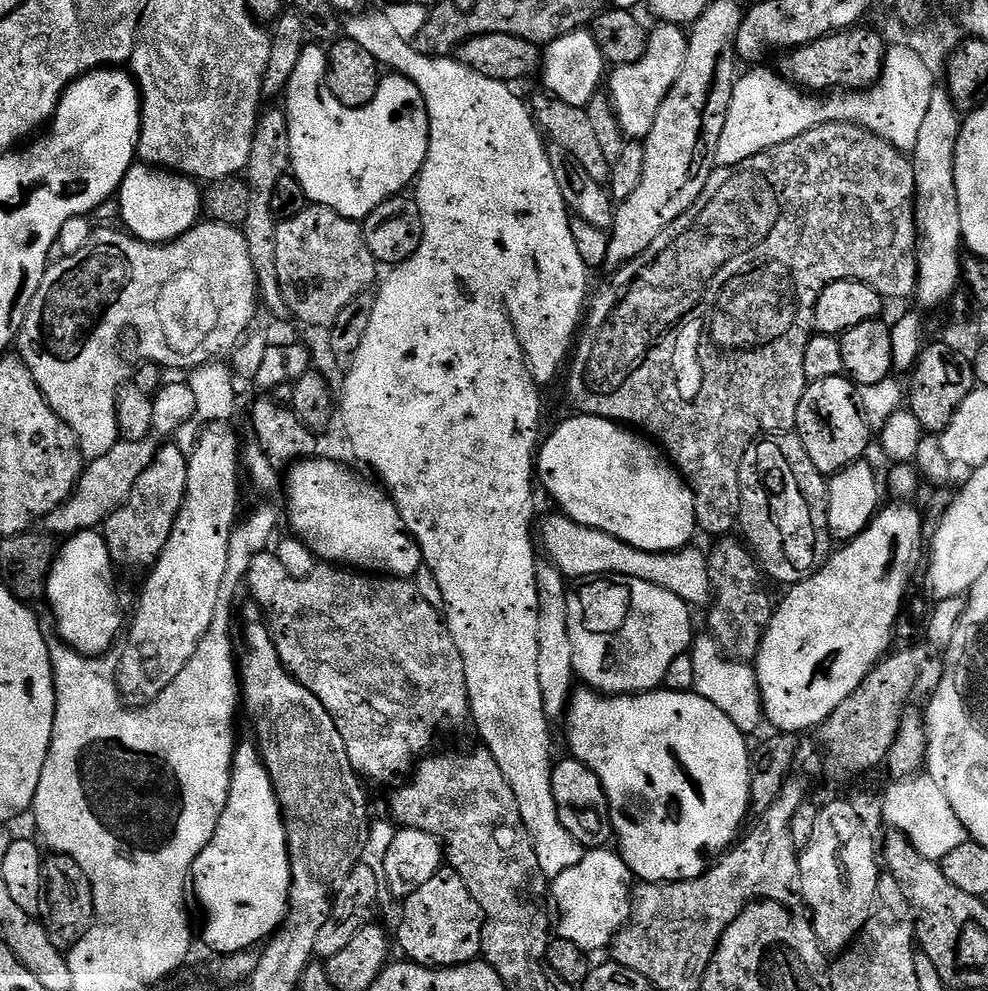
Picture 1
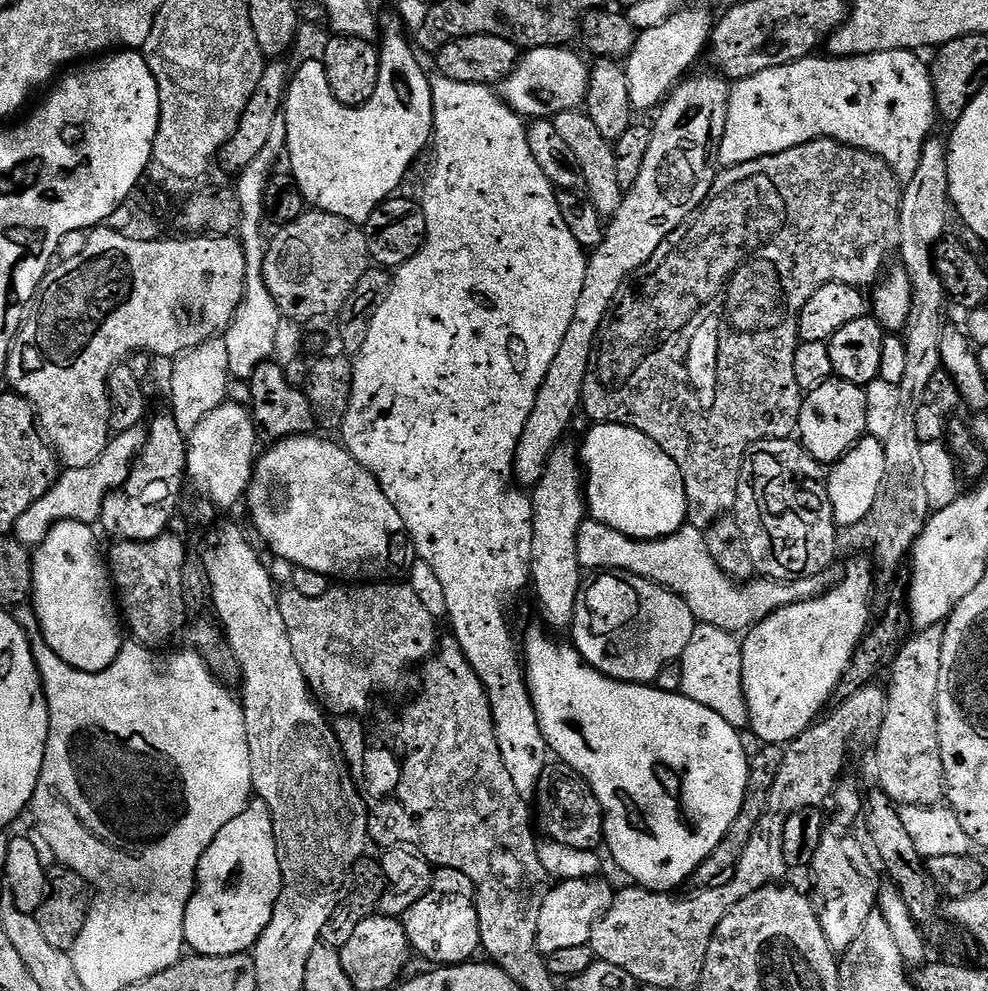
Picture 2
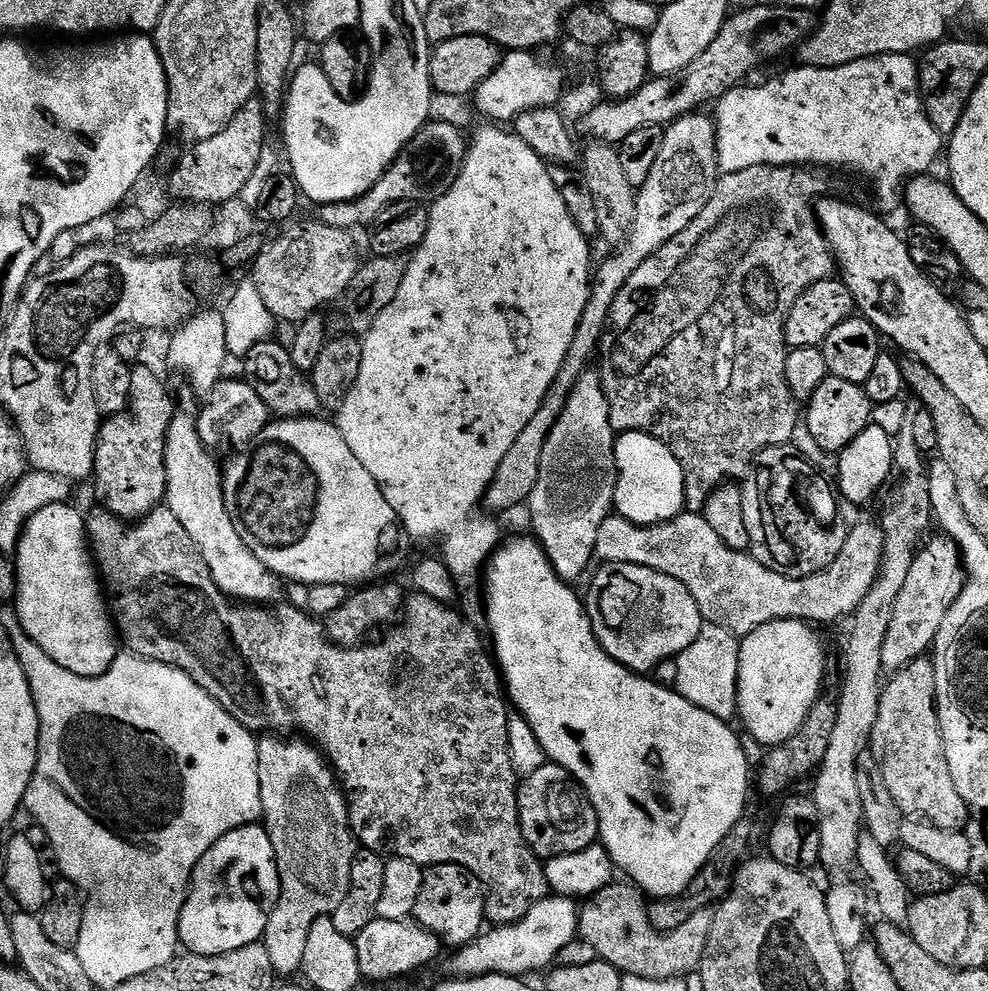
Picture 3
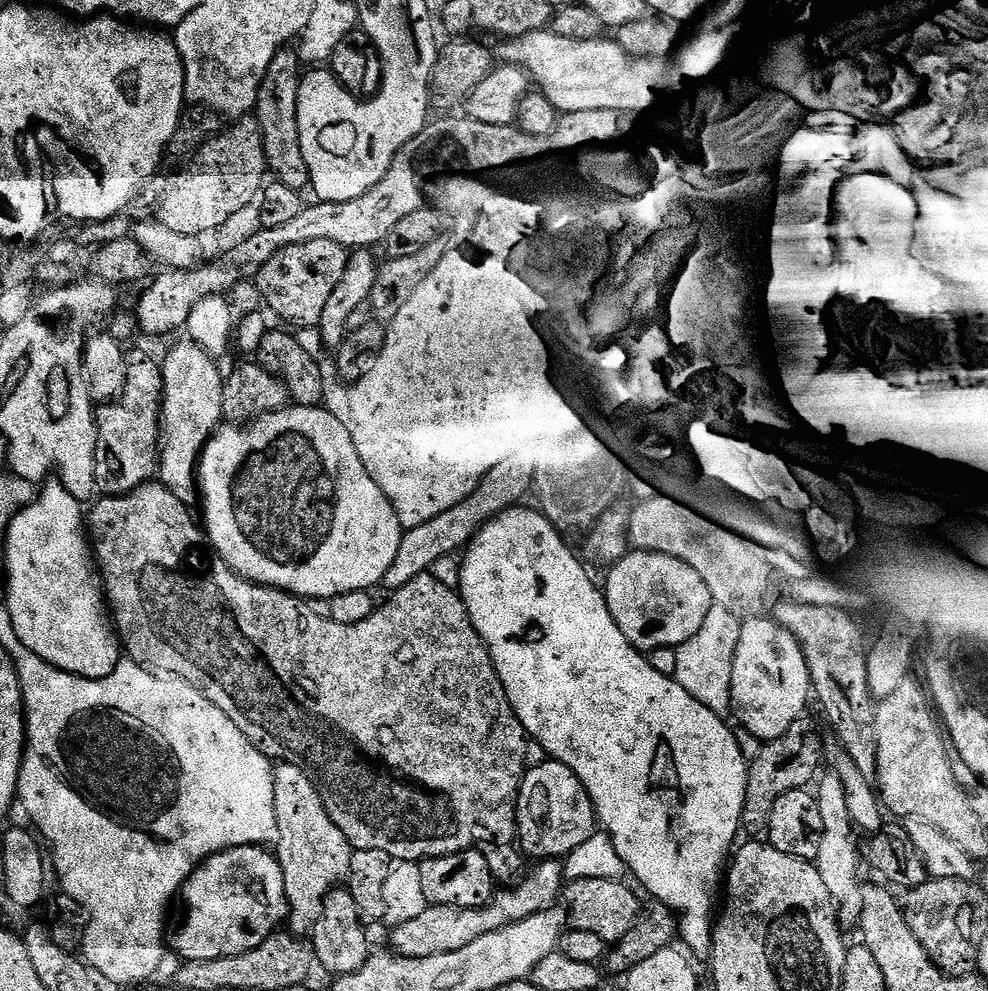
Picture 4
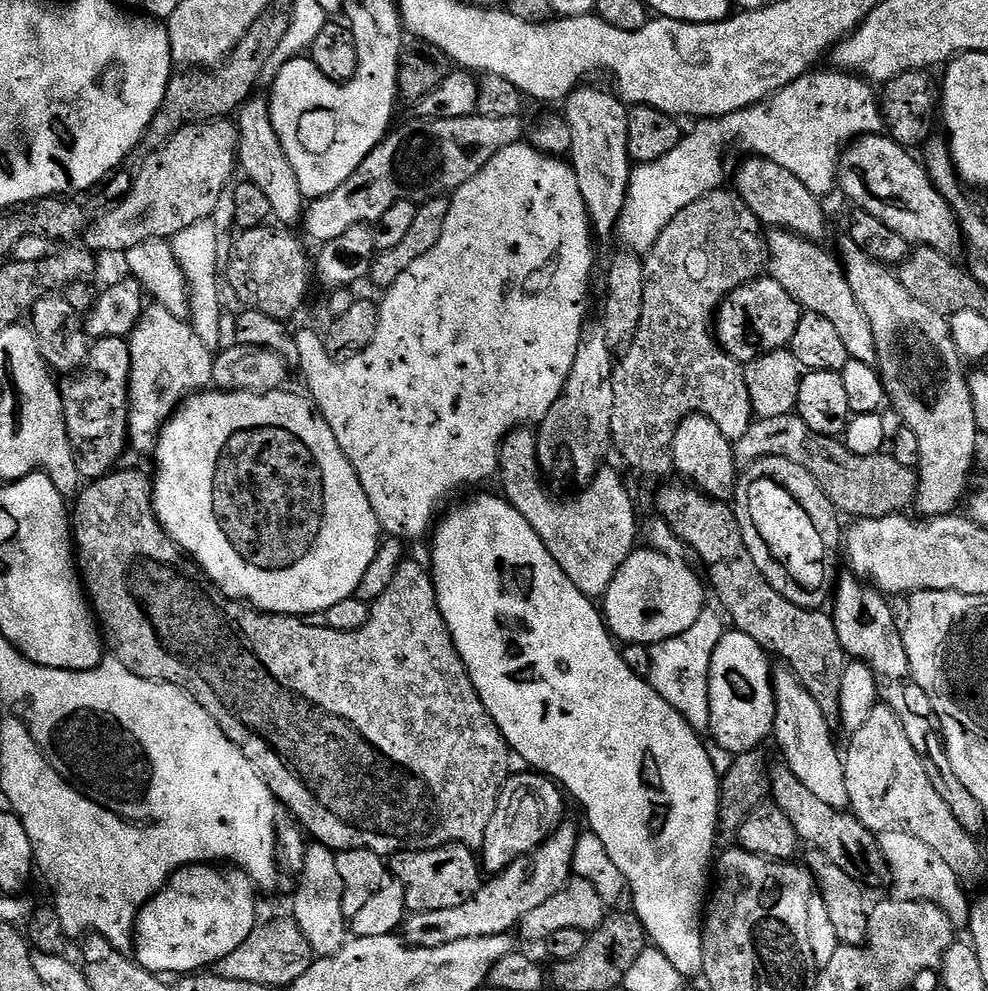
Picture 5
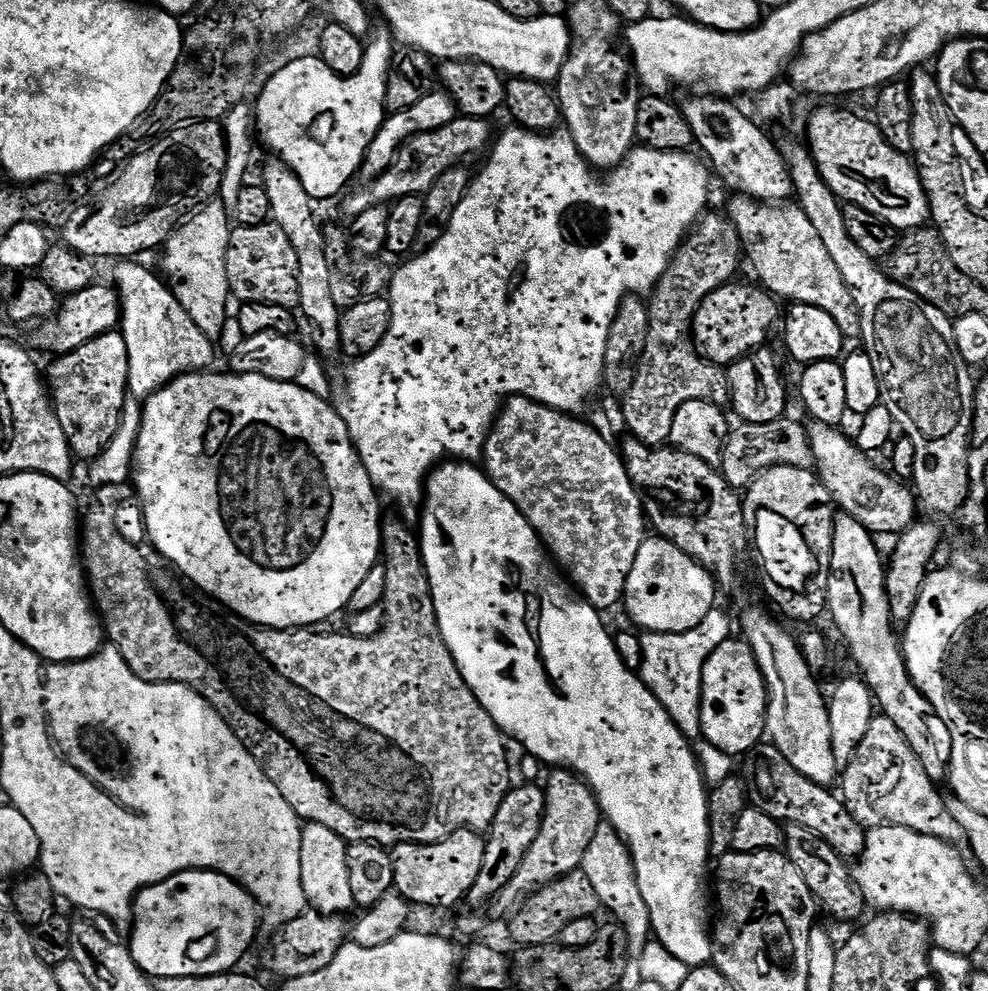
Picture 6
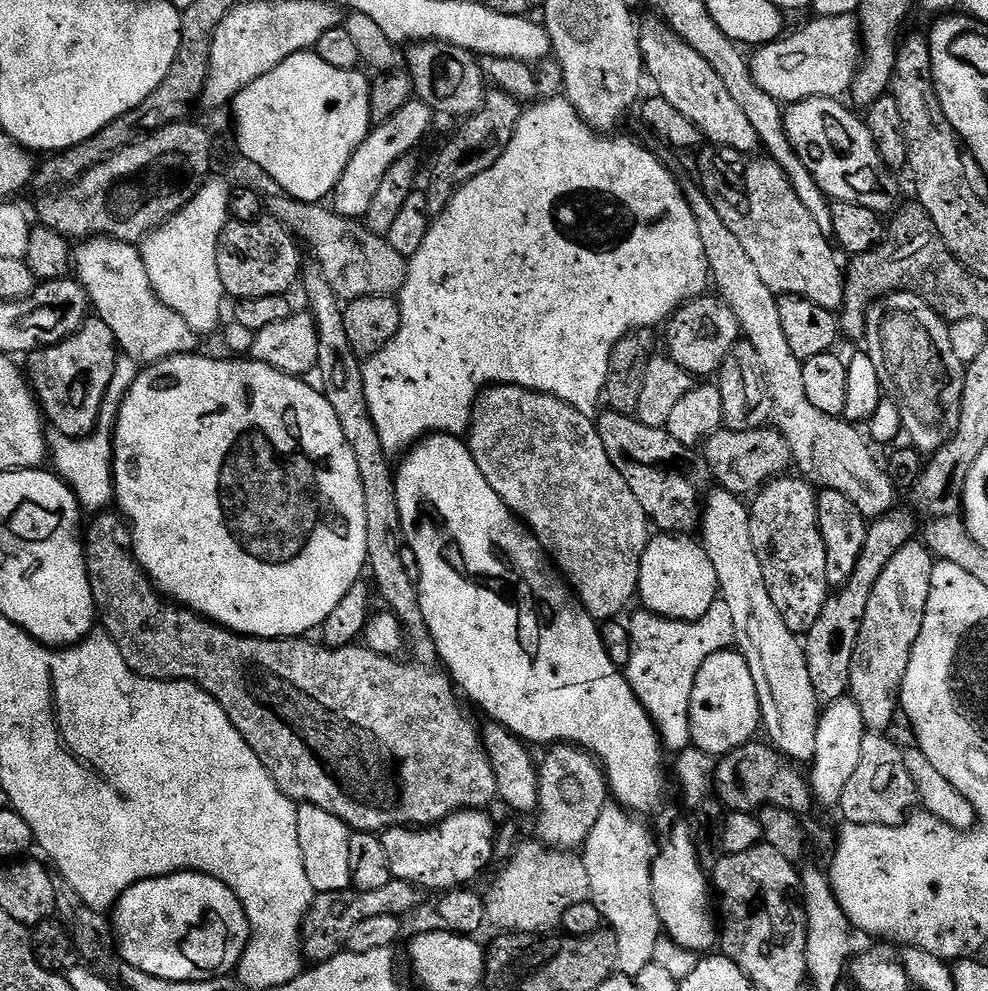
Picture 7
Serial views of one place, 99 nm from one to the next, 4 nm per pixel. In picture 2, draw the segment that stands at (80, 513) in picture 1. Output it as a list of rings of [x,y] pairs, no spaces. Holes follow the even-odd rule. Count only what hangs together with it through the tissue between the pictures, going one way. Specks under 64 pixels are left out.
[[[147,427],[131,428],[125,432],[113,435],[109,439],[106,450],[98,458],[98,462],[90,462],[90,466],[81,468],[64,468],[56,477],[56,484],[22,518],[18,518],[14,529],[14,538],[20,544],[26,545],[29,550],[35,550],[46,538],[46,534],[58,522],[82,522],[83,524],[95,525],[102,514],[102,506],[106,498],[113,492],[123,489],[132,472],[132,466],[140,459],[140,452],[148,441]]]

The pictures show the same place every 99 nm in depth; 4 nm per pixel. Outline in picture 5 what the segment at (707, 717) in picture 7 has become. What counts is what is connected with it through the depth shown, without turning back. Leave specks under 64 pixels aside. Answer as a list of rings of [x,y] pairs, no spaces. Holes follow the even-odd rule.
[[[735,630],[725,631],[718,644],[718,650],[712,659],[711,702],[710,702],[710,732],[716,735],[716,740],[725,748],[728,754],[739,754],[759,749],[764,739],[773,735],[776,726],[776,694],[774,691],[774,664],[768,661],[769,653],[763,644],[759,644],[750,634]]]

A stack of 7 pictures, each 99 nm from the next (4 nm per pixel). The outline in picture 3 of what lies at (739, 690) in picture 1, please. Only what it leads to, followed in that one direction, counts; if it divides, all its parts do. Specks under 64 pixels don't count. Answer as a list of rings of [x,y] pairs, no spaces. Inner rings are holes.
[[[705,623],[698,638],[682,650],[682,654],[676,657],[678,664],[678,678],[675,691],[679,692],[682,698],[686,698],[694,706],[706,710],[706,714],[714,714],[714,718],[729,722],[737,719],[738,698],[736,697],[736,687],[738,686],[738,662],[740,661],[740,640],[724,628],[719,628],[713,624]]]

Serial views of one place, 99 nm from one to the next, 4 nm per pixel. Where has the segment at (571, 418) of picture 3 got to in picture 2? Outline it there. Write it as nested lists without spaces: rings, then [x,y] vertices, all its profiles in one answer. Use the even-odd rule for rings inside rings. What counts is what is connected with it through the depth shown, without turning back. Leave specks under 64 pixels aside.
[[[561,443],[554,450],[540,483],[531,493],[534,514],[531,587],[536,587],[543,623],[549,629],[571,629],[576,599],[582,587],[582,569],[578,560],[578,530],[586,519],[586,476],[575,447]]]

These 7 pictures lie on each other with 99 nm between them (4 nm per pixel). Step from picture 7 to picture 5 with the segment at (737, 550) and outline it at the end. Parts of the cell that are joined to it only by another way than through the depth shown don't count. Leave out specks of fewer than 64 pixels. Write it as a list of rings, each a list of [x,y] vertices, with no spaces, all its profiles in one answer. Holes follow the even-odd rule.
[[[780,666],[774,672],[774,691],[776,694],[776,726],[774,740],[780,743],[784,751],[783,763],[816,797],[822,798],[829,806],[847,809],[848,782],[844,773],[845,757],[836,749],[836,740],[832,737],[829,717],[824,715],[803,681],[788,666]]]

